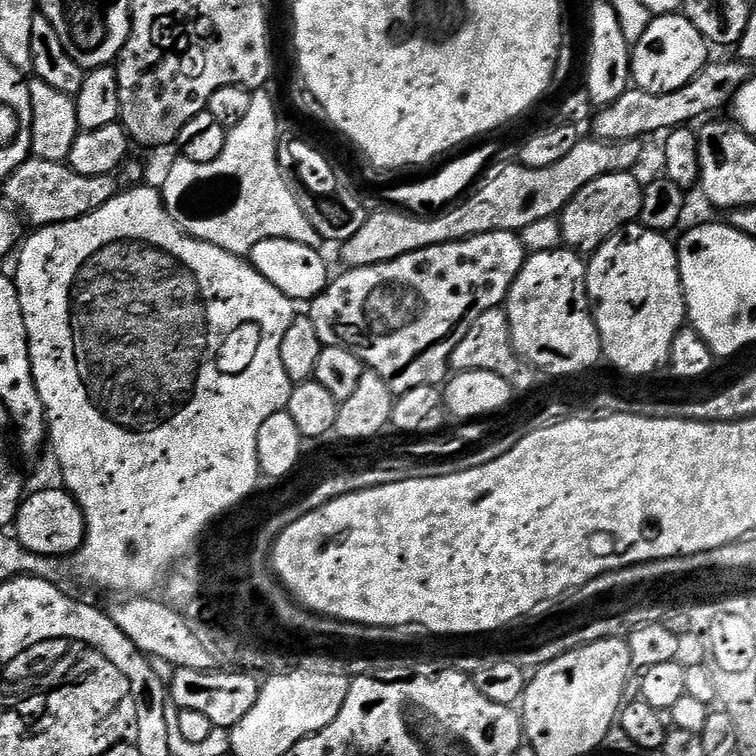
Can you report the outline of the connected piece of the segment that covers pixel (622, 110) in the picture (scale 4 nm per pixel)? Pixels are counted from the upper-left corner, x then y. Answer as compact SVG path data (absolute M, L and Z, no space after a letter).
M733 58L733 60L716 60L713 59L711 62L705 64L704 69L697 74L696 77L694 77L690 82L686 82L686 86L682 86L678 90L670 90L670 94L650 94L646 90L642 90L641 88L637 88L635 86L629 87L627 92L624 92L622 94L622 98L614 98L614 102L610 102L609 104L603 105L591 117L590 123L592 123L592 132L591 135L595 137L595 139L598 140L609 140L610 142L622 142L623 140L640 140L641 138L645 138L644 136L652 136L655 134L655 132L660 132L659 134L667 134L672 131L673 128L682 128L688 125L691 125L693 122L691 120L699 121L701 118L708 118L711 117L713 114L711 112L716 112L719 110L719 108L724 107L724 109L731 103L732 97L735 96L736 91L743 86L747 82L747 80L753 79L754 72L752 72L753 65L751 63L745 62L739 58Z

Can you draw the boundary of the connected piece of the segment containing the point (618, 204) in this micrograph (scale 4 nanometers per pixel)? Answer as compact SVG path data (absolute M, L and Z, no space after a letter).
M632 172L606 174L594 178L565 206L558 219L564 229L563 243L580 254L591 254L605 244L620 228L639 221L644 184L635 180Z

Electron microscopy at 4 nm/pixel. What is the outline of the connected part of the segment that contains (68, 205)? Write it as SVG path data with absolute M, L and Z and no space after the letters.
M29 158L18 170L9 174L3 181L3 199L21 217L24 216L36 228L45 228L48 224L61 224L71 220L81 220L86 214L106 206L117 196L115 175L87 176L78 174L67 163L49 158Z

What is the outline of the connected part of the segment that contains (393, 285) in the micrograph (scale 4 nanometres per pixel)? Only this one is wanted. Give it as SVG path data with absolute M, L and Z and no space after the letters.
M494 230L490 234L478 234L458 242L426 246L422 250L414 250L410 254L402 254L402 258L394 258L390 262L382 262L381 264L366 266L365 268L348 268L344 270L344 273L337 280L335 277L329 283L326 291L318 294L310 301L310 308L312 308L310 309L310 315L314 322L314 330L318 330L318 338L323 342L325 348L345 348L350 350L350 354L354 354L364 363L367 371L378 374L378 378L382 378L382 382L386 382L386 386L390 386L393 397L406 394L406 390L414 390L414 386L426 386L427 384L443 385L446 377L449 375L452 355L454 354L454 349L458 346L458 342L462 342L466 330L470 330L470 326L474 326L474 321L477 320L478 314L486 314L486 310L501 307L507 301L508 292L514 286L525 259L524 243L520 241L517 233L507 232L506 230Z

